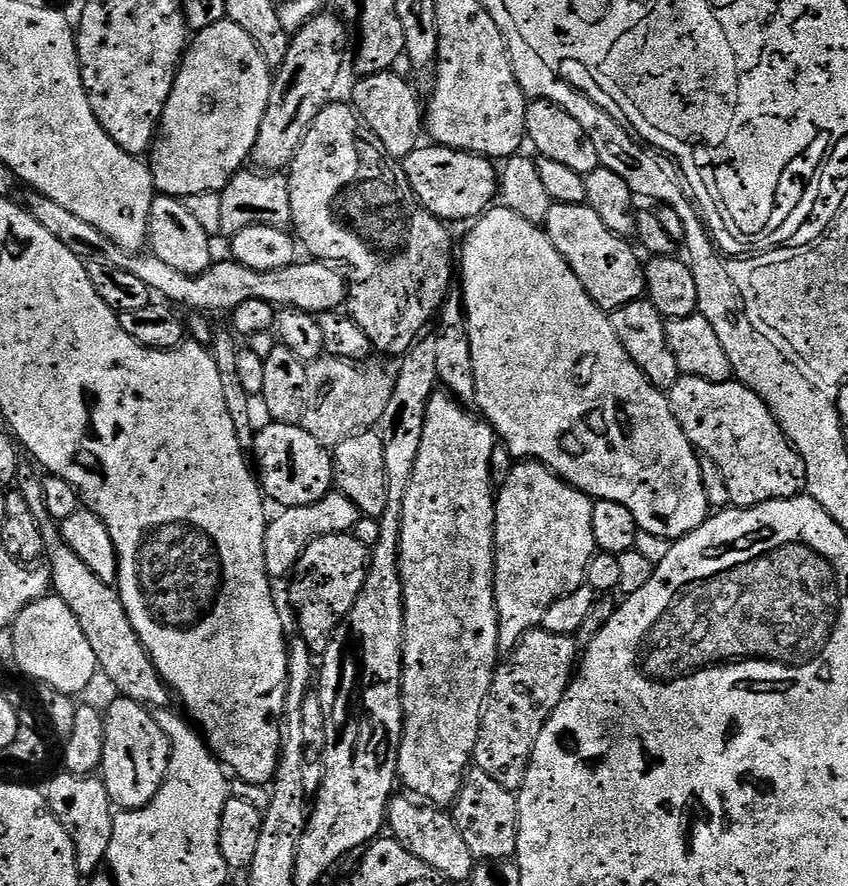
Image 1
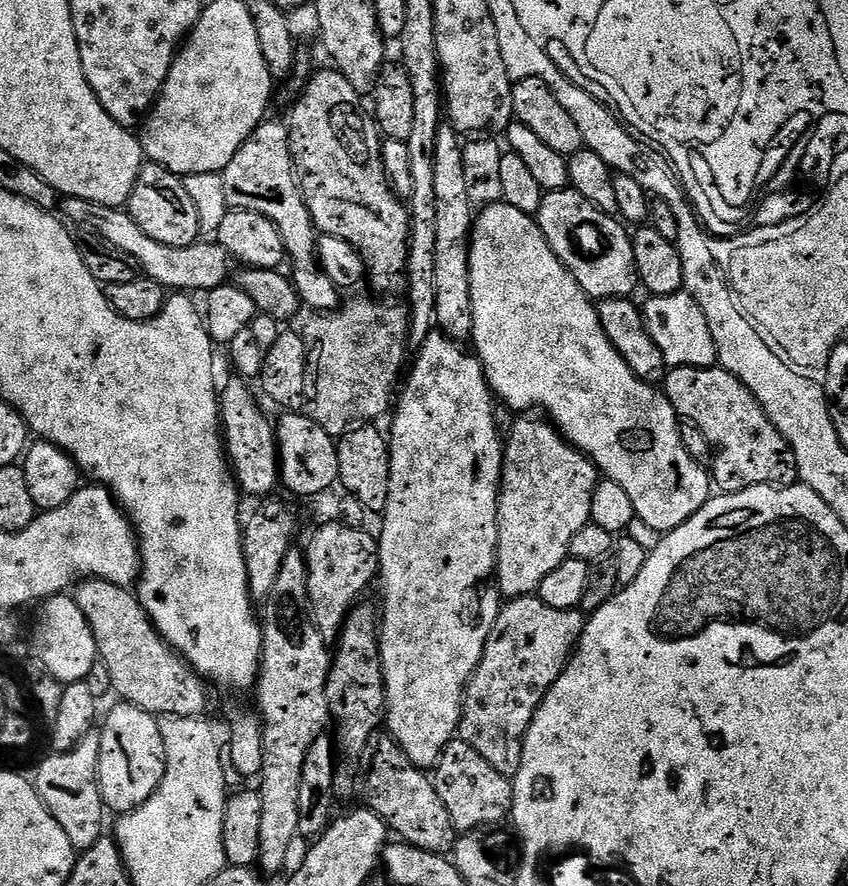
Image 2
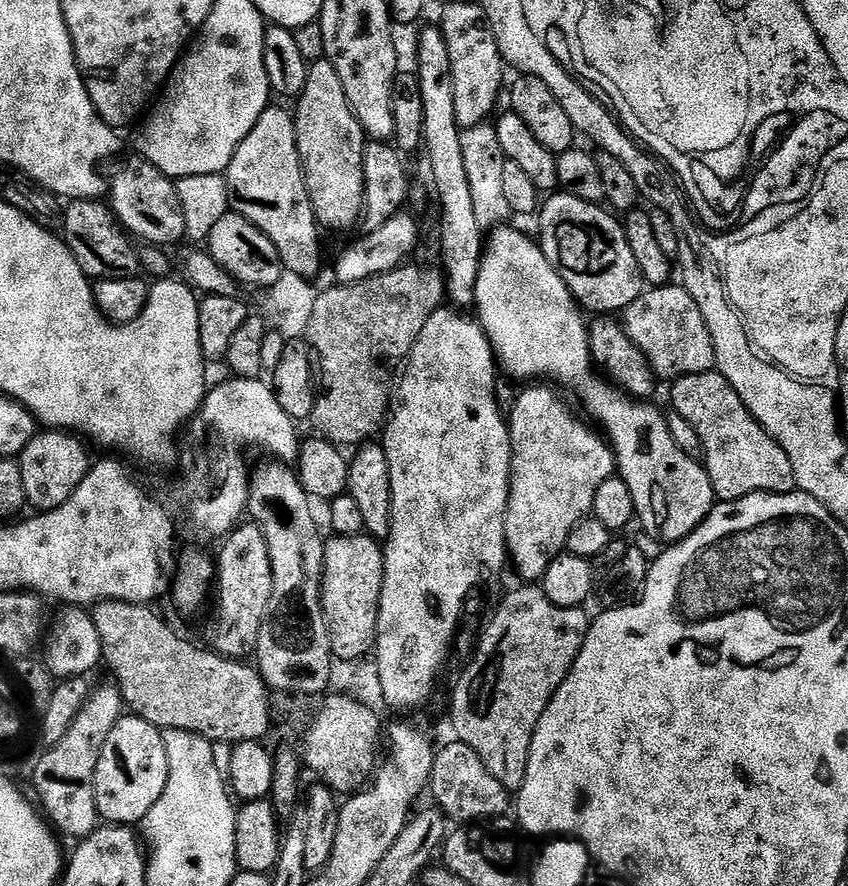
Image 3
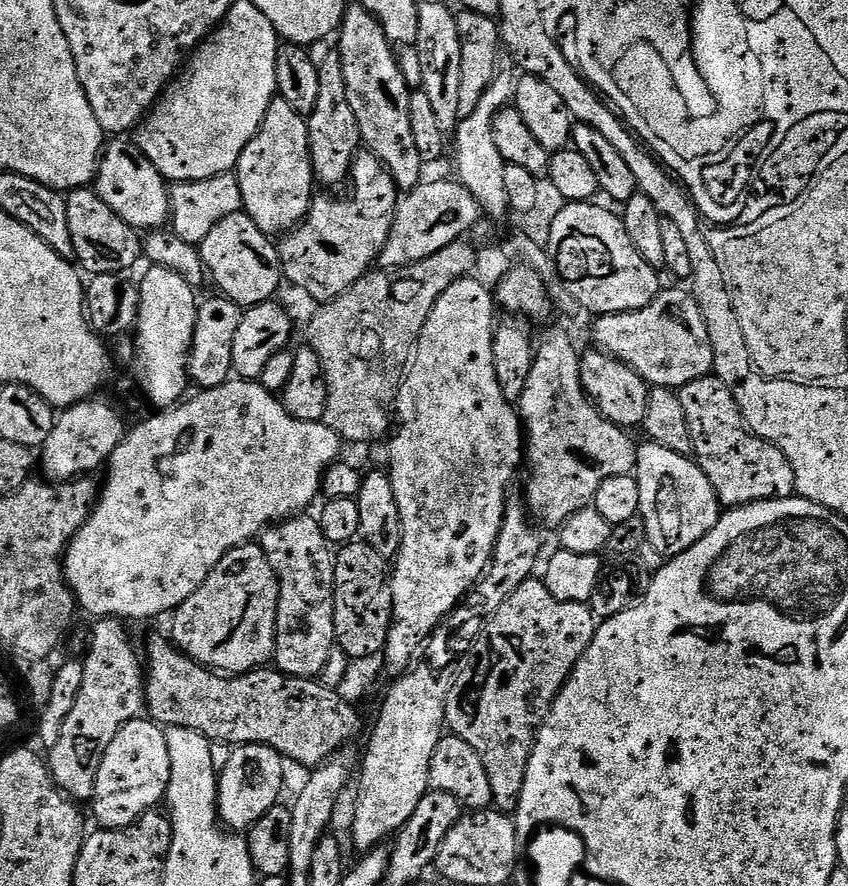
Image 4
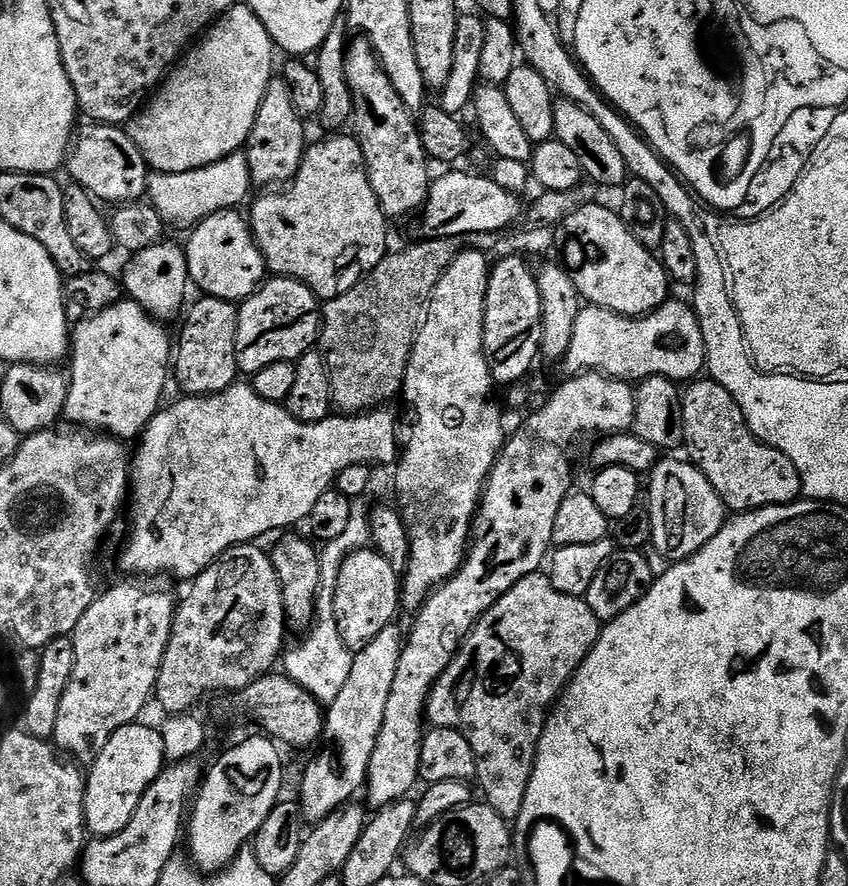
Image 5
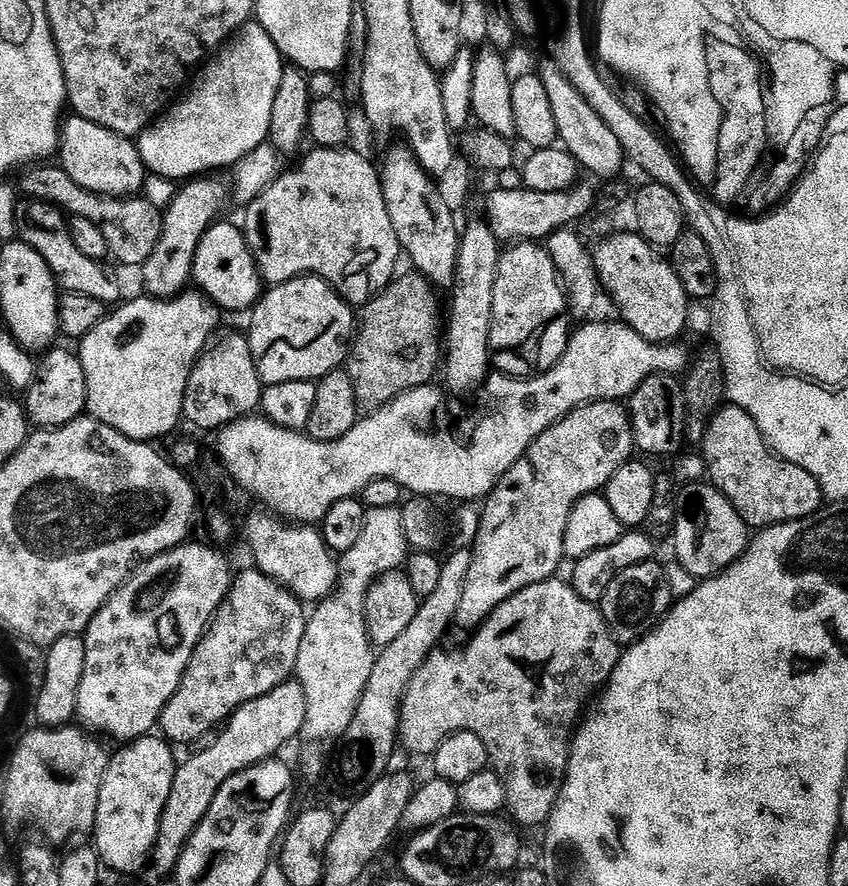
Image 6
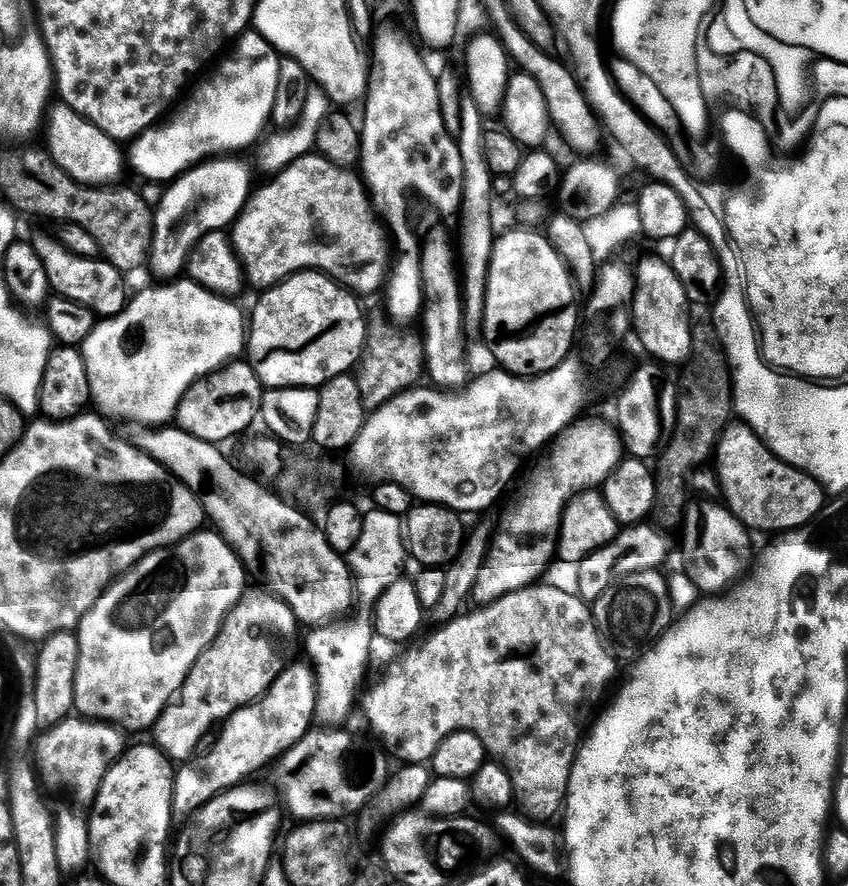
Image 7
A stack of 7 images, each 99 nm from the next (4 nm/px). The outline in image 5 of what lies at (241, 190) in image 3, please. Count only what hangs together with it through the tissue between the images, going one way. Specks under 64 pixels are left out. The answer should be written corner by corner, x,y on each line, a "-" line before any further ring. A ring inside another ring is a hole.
282,78
272,79
266,86
266,94
262,98
258,118
254,122
252,133
248,135
246,145
246,153
248,152
246,163
253,185
284,186
295,178
306,151
303,123
305,124
305,121
294,106
288,83

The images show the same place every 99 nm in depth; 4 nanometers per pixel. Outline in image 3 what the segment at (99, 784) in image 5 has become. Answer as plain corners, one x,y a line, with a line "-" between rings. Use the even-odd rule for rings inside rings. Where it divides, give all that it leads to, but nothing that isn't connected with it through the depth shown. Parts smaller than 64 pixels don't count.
138,714
121,715
120,720
114,726
114,730
108,732
104,744
120,744
118,752
122,752
124,758
136,760
136,772
132,772
136,778
138,788
126,790
126,804
102,804
101,817
112,826
136,826
143,821
144,816
162,798
168,781
168,759
166,758
166,746
164,745
164,733
155,728
150,722
146,722

